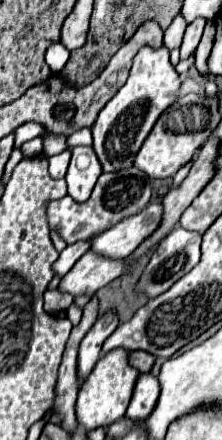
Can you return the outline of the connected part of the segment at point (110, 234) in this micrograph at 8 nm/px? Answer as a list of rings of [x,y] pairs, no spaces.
[[[149,202],[145,210],[135,214],[133,218],[125,218],[125,222],[117,222],[117,226],[111,226],[105,230],[105,234],[99,234],[91,250],[97,254],[105,254],[109,258],[129,258],[153,230],[161,224],[161,204],[159,202]]]

